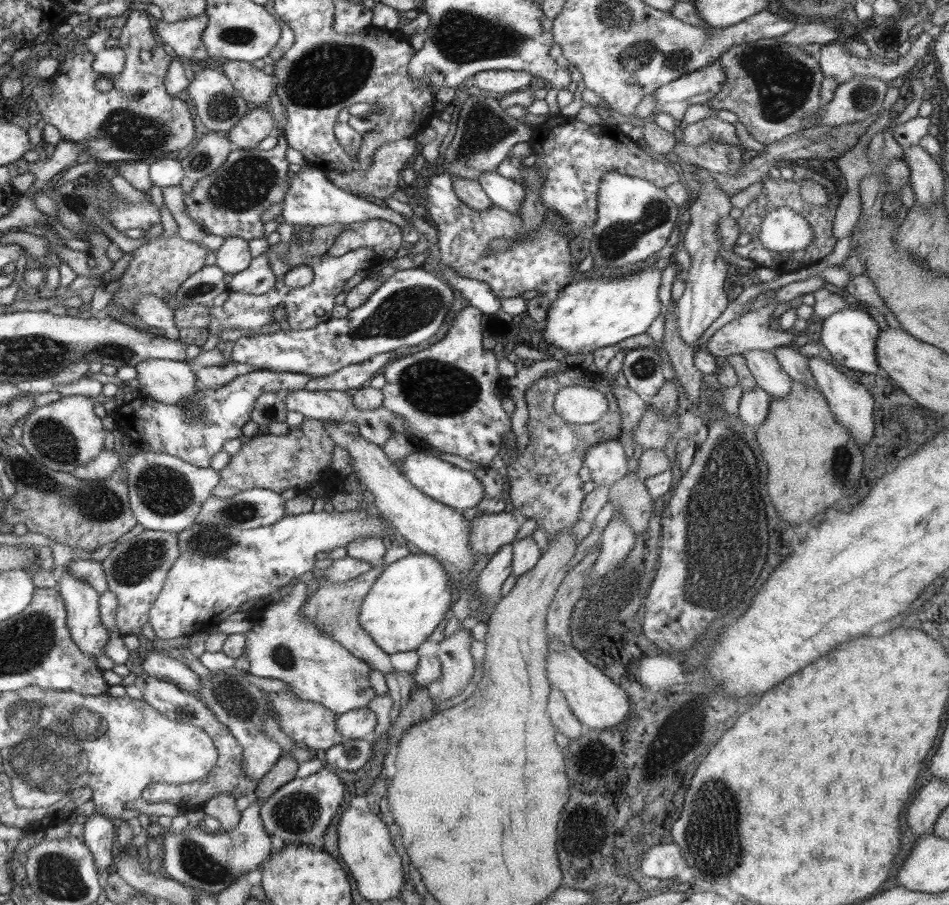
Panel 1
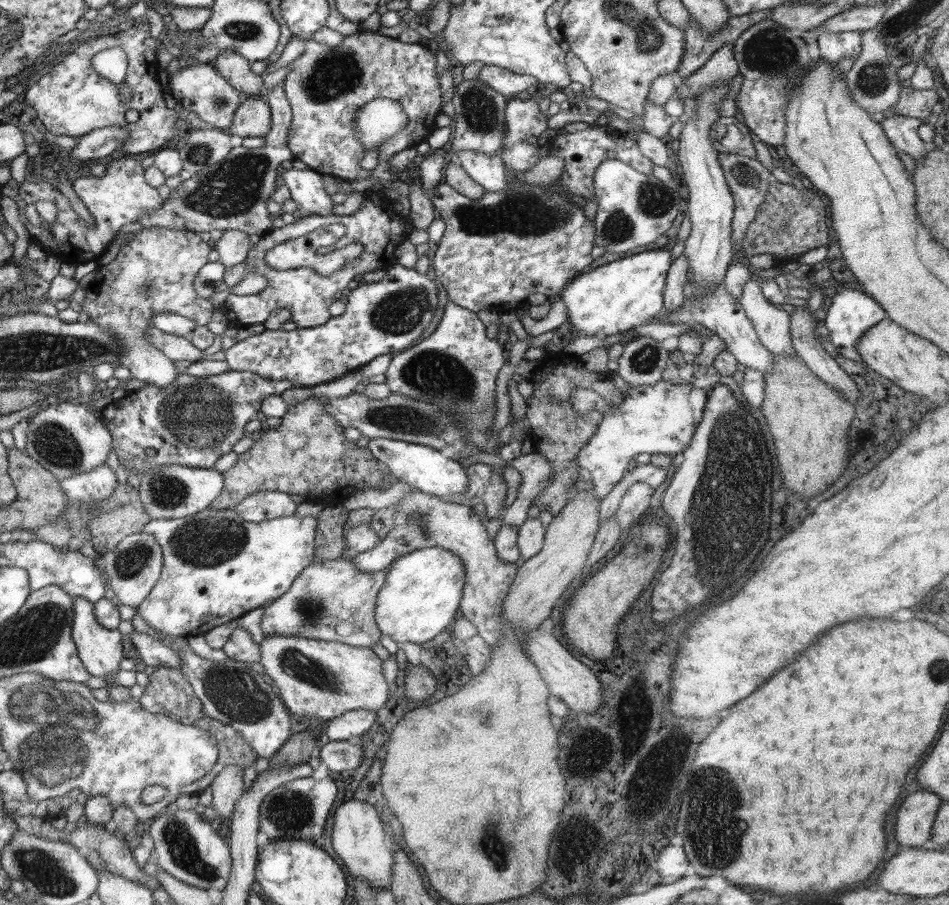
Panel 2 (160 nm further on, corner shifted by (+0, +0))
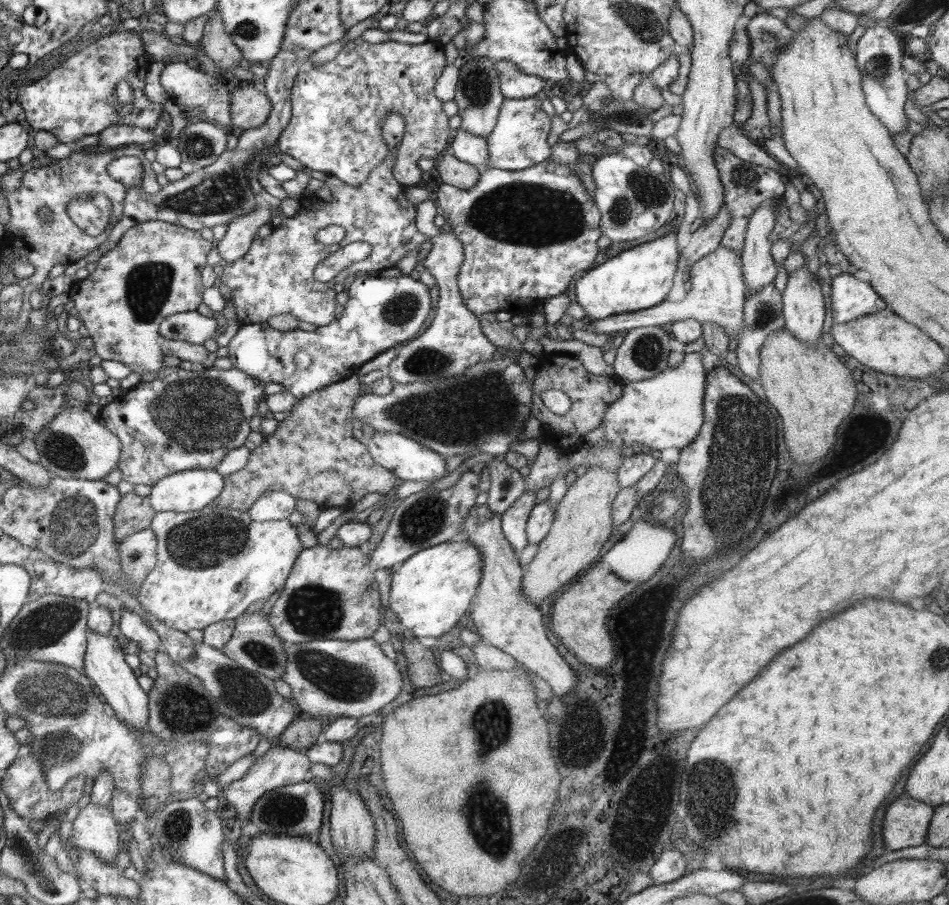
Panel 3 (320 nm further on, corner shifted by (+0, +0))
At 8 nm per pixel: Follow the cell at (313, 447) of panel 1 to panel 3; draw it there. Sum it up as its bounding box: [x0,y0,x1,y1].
[213,375,402,513]

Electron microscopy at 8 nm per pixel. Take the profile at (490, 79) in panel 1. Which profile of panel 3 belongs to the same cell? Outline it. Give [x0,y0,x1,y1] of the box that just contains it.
[494,60,549,99]

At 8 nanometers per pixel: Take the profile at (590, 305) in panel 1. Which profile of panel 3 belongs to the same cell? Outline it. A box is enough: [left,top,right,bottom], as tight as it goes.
[574,231,680,321]

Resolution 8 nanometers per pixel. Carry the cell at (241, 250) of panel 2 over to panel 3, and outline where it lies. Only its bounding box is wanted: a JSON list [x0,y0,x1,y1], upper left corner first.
[218,206,272,263]

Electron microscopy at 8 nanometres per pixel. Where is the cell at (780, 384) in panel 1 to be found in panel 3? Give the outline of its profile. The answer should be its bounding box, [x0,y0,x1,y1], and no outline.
[582,245,747,340]

